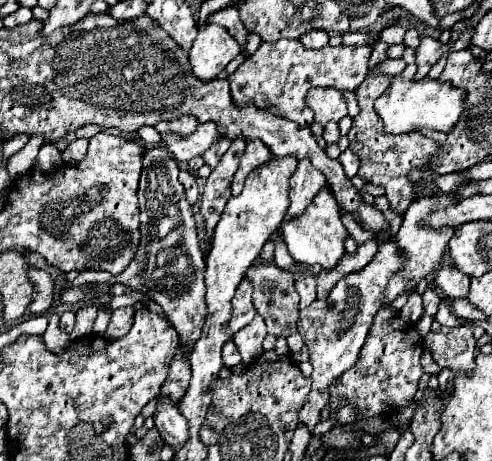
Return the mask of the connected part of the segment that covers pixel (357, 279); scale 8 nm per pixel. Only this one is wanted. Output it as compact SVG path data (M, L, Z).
M450 192L414 200L406 210L406 214L402 216L402 226L396 232L396 242L380 244L376 258L372 258L372 262L364 270L344 276L332 288L328 298L324 300L316 298L316 302L300 310L298 332L304 338L304 344L308 346L310 364L314 368L312 390L308 394L304 408L300 410L300 422L306 424L310 432L318 424L322 408L328 404L332 382L338 380L358 360L360 348L372 324L372 316L376 314L380 304L392 302L406 288L410 288L410 292L416 290L418 280L426 278L430 272L434 272L440 266L442 254L450 238L454 236L456 226L444 226L444 230L432 230L432 226L424 226L422 220L436 210L444 210L444 206L456 204L458 200L460 198Z

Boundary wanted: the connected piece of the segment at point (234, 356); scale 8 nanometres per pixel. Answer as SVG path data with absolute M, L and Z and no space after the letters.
M228 340L228 342L224 344L222 358L224 358L224 364L226 364L228 368L232 368L232 366L240 364L240 354L238 354L238 350L236 350L236 346L234 346L234 342L232 342L232 340Z

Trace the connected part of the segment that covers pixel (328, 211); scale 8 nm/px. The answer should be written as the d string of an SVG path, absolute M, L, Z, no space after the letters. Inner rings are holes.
M328 188L320 190L320 194L316 194L312 204L306 208L306 212L300 218L282 222L280 232L288 246L290 256L298 262L304 262L310 266L318 264L324 270L334 270L334 266L338 266L340 258L344 256L344 242L348 238L348 230L340 222L340 208Z

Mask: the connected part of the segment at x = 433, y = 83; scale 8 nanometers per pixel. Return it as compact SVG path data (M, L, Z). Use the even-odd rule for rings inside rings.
M406 66L402 74L392 78L392 86L376 100L374 108L384 122L384 130L390 134L406 134L414 130L438 130L448 134L450 130L454 130L460 114L464 112L464 100L468 96L448 82L434 78L414 80L414 74L416 66Z

